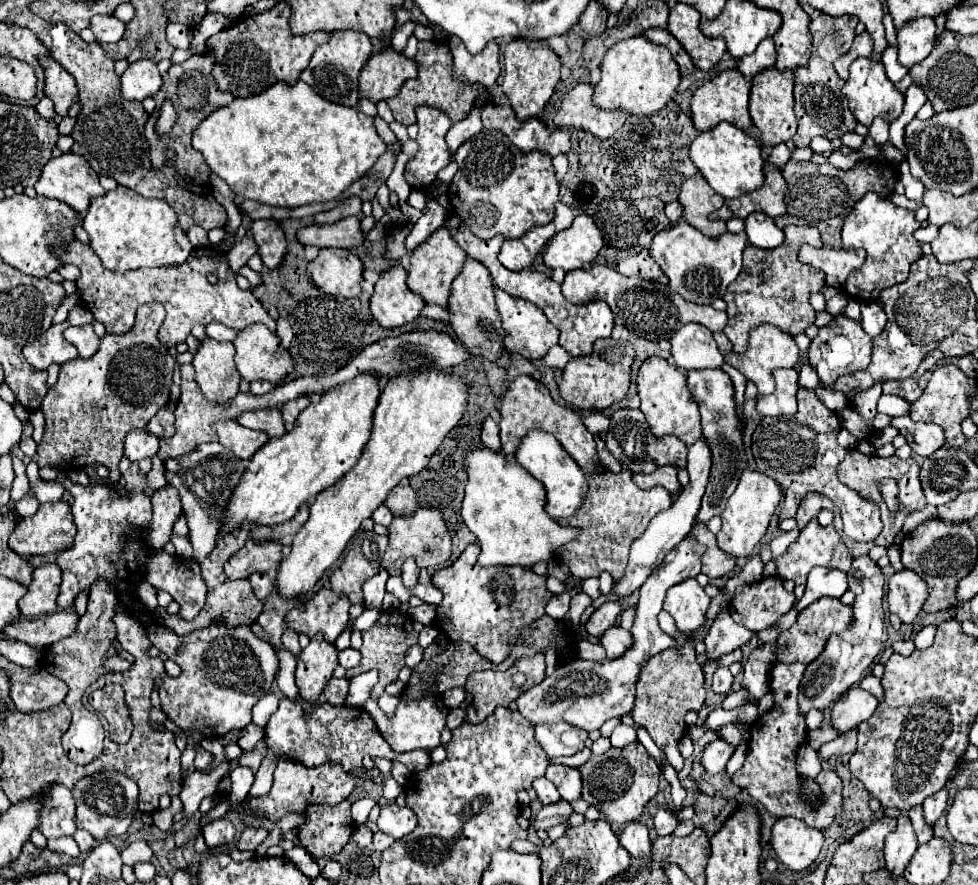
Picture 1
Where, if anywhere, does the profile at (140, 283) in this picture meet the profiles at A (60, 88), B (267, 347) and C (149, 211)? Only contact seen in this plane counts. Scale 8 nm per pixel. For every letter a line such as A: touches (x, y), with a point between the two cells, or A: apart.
A: apart
B: touches (261, 323)
C: touches (133, 269)

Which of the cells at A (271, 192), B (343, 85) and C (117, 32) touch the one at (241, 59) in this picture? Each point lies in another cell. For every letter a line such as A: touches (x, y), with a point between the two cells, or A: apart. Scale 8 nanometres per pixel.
A: touches (269, 87)
B: touches (313, 54)
C: apart

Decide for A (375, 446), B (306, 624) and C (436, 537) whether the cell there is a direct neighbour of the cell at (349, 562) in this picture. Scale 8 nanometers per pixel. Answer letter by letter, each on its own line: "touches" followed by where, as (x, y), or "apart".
A: touches (350, 539)
B: touches (340, 594)
C: touches (384, 551)

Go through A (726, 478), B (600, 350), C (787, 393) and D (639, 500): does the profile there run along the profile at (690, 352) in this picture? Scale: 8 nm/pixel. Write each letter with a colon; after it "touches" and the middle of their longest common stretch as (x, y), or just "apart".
A: touches (702, 369)
B: apart
C: apart
D: apart

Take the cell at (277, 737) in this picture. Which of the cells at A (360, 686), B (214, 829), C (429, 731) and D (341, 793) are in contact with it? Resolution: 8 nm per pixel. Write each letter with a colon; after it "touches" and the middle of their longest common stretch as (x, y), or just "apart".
A: touches (353, 706)
B: apart
C: touches (379, 730)
D: touches (322, 763)

